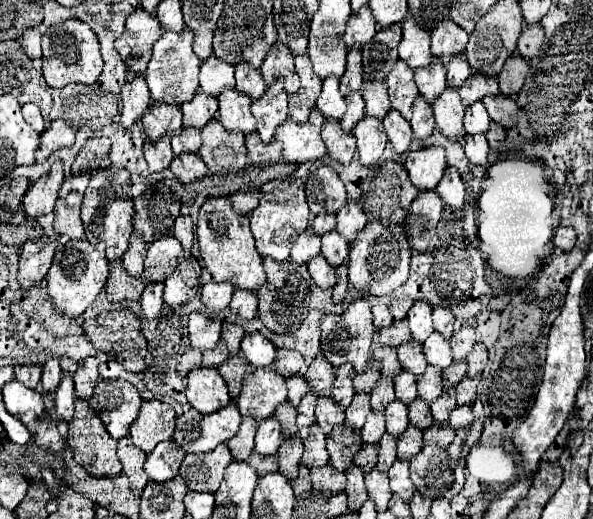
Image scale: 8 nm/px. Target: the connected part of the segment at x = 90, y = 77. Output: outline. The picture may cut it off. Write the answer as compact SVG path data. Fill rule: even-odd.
M65 20L47 28L43 34L43 78L49 86L61 88L71 82L95 84L103 70L103 60L99 54L99 40L95 32L81 20Z

